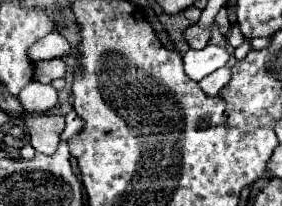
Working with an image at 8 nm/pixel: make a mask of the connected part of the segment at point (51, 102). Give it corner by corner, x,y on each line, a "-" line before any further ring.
29,83
25,85
18,95
26,114
43,113
55,107
57,103
57,91
53,85
43,85
43,83

